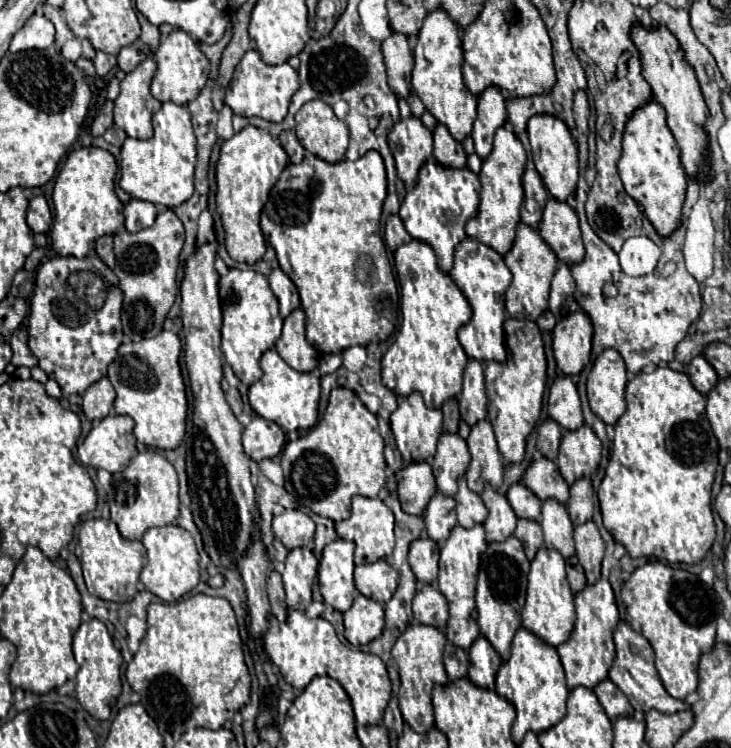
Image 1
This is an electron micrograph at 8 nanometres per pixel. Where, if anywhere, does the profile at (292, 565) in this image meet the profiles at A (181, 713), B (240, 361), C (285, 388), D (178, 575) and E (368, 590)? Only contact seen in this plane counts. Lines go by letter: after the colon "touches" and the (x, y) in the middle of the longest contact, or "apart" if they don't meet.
A: apart
B: apart
C: apart
D: apart
E: apart

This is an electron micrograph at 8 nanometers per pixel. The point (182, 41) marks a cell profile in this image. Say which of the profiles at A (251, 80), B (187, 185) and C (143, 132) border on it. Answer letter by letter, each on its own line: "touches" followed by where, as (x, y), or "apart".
A: apart
B: touches (170, 101)
C: touches (151, 82)

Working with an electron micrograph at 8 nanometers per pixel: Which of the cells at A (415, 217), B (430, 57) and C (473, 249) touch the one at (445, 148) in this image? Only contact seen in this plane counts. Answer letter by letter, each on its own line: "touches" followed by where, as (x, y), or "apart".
A: touches (447, 167)
B: touches (449, 132)
C: apart

